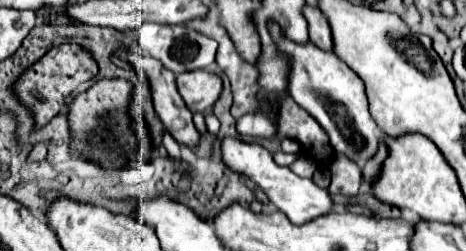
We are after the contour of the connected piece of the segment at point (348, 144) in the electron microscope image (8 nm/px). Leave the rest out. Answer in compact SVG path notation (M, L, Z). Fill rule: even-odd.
M272 26L272 38L276 38L276 46L280 46L280 50L292 58L292 74L288 74L288 96L320 122L320 126L330 136L330 146L336 152L346 154L362 168L376 154L382 134L370 116L362 80L334 52L320 50L318 46L312 46L312 42L288 42L288 38L280 38L280 30L276 30L276 26Z

